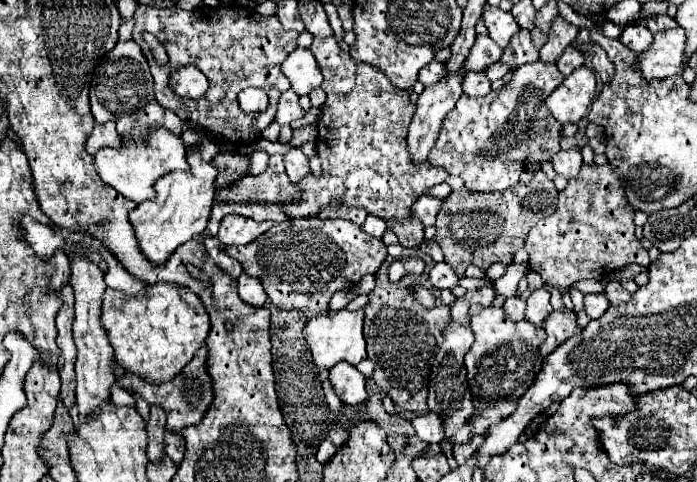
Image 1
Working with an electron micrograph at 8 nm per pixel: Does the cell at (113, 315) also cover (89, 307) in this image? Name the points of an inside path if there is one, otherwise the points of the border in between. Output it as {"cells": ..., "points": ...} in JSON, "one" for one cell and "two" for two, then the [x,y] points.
{"cells":"two","points":[[107,287],[102,296],[101,323],[104,325],[110,339],[110,344],[112,344],[114,349],[115,359]]}

